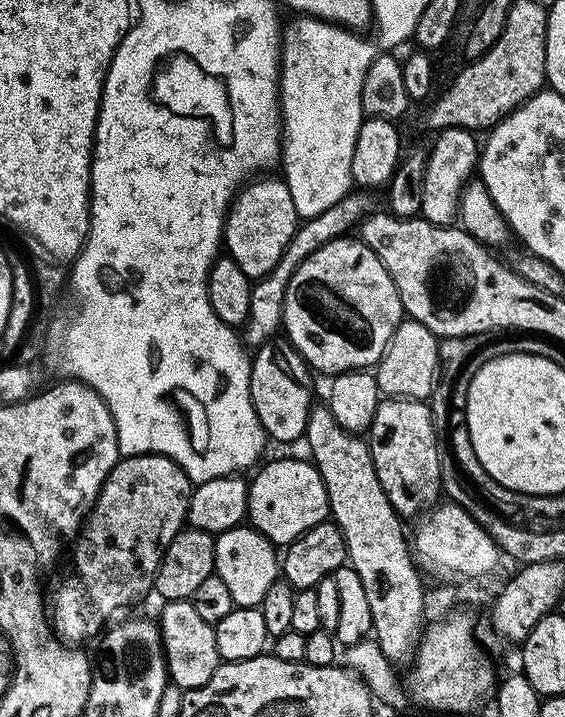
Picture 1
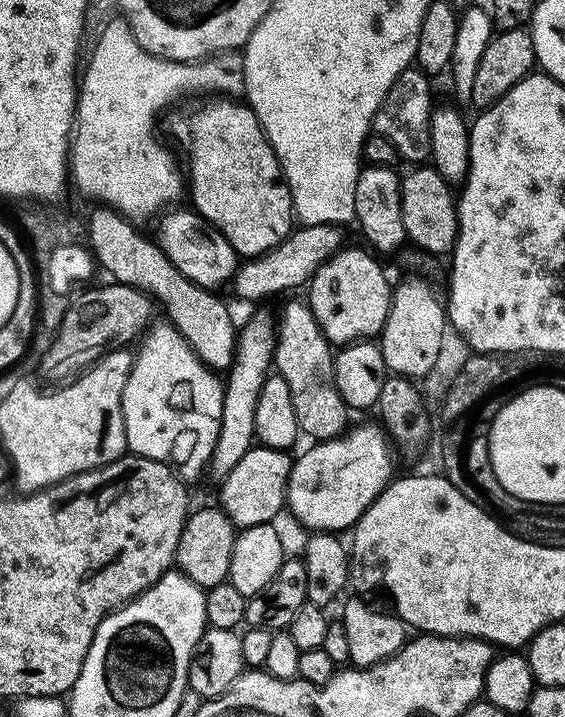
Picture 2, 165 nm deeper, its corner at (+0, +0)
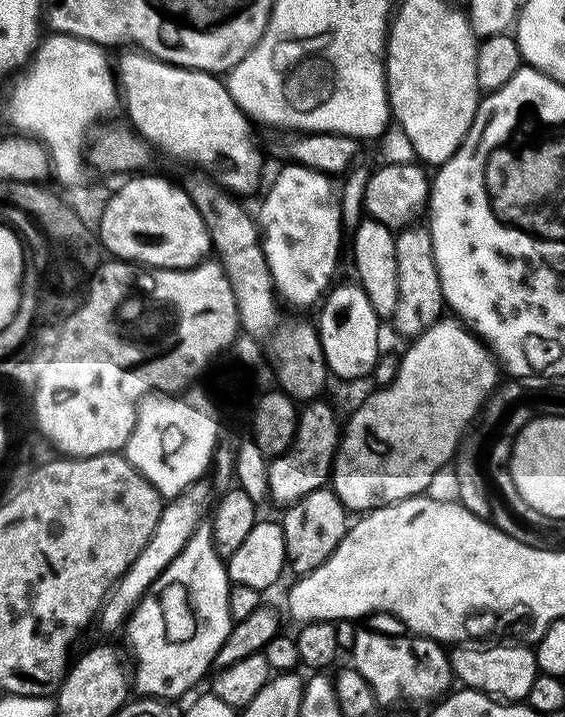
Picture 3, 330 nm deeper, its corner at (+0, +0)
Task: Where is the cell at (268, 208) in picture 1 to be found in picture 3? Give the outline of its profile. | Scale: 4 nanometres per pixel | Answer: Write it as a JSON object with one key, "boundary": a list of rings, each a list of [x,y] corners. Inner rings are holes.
{"boundary":[[[128,50],[124,57],[120,60],[120,68],[118,64],[118,88],[122,93],[122,108],[128,111],[127,123],[131,125],[137,136],[144,141],[145,144],[151,146],[157,153],[160,152],[164,156],[169,156],[172,160],[177,160],[180,164],[193,164],[193,169],[199,170],[203,175],[207,176],[209,180],[213,180],[215,184],[219,184],[225,192],[235,194],[237,197],[245,198],[251,192],[259,193],[260,179],[264,176],[264,158],[265,153],[259,152],[256,149],[256,136],[252,133],[254,124],[249,117],[244,115],[243,110],[236,105],[234,98],[228,92],[227,83],[219,75],[210,72],[199,72],[193,68],[179,68],[177,64],[165,64],[163,60],[156,60],[153,56],[149,56],[148,53],[139,50]]]}

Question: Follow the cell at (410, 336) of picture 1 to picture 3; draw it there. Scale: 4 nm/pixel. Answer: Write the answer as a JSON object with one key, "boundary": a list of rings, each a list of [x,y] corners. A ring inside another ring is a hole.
{"boundary":[[[411,226],[397,235],[396,253],[398,254],[398,306],[394,306],[394,314],[390,324],[396,327],[400,336],[415,338],[430,327],[435,320],[441,319],[445,311],[442,282],[438,278],[438,266],[434,262],[434,246],[432,234],[427,227]]]}

